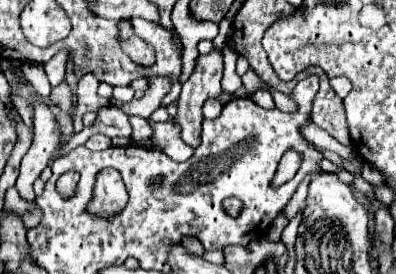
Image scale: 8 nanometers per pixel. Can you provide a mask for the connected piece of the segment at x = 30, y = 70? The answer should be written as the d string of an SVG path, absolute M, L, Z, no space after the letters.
M25 62L21 66L23 70L23 76L27 78L27 82L33 86L33 90L41 96L41 98L49 98L51 94L51 84L47 80L47 74L43 70L41 64L33 64L33 62Z

